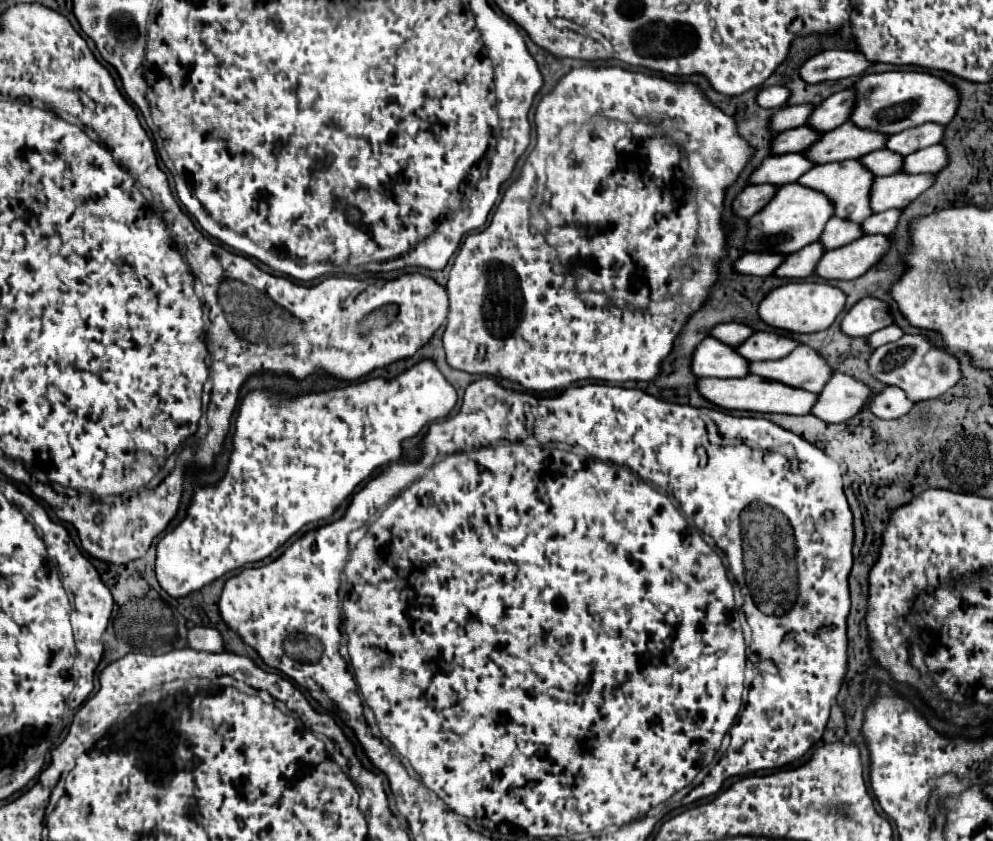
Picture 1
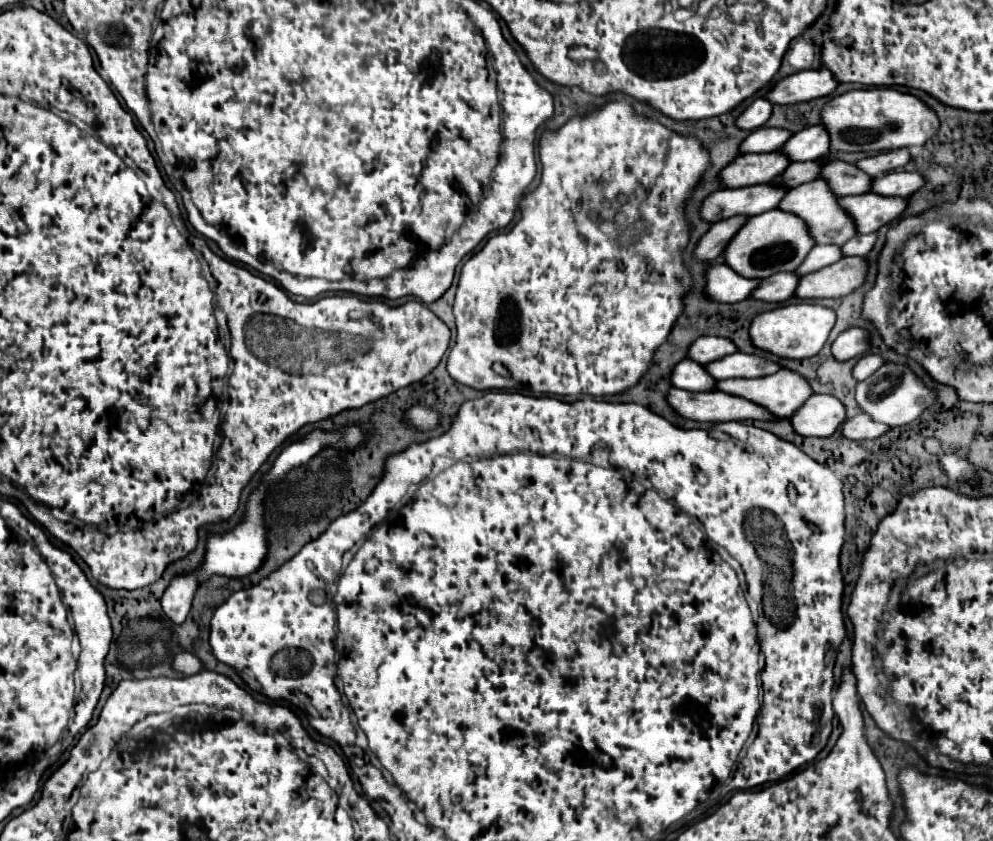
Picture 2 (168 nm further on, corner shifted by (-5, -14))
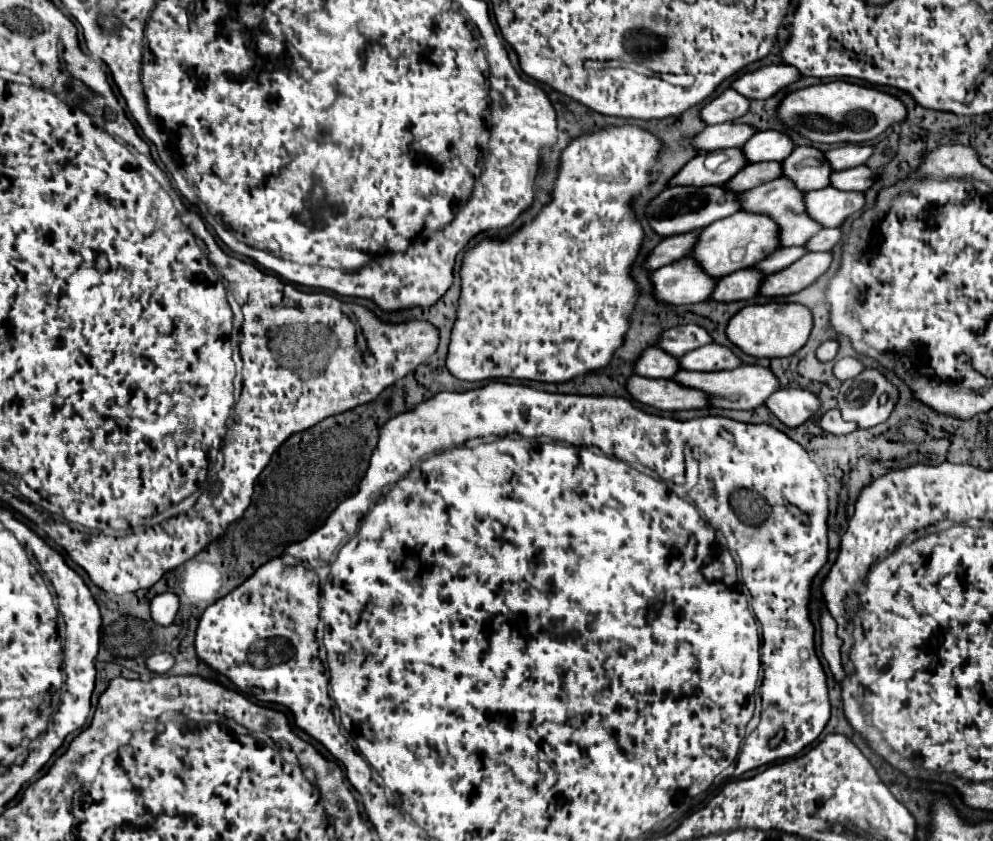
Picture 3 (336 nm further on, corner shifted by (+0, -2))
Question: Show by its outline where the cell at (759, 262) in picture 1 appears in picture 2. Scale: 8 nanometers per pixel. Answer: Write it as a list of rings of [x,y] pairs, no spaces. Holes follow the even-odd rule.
[[[715,264],[707,272],[705,294],[711,300],[733,304],[741,302],[743,298],[749,298],[759,284],[761,280],[747,280],[739,276],[733,268],[727,268],[727,264]]]

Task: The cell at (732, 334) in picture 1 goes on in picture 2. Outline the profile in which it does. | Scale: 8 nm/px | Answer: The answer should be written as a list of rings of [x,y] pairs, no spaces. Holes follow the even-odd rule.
[[[699,336],[689,348],[689,358],[699,364],[707,364],[711,360],[719,360],[719,358],[735,354],[735,352],[737,352],[737,346],[729,338]]]

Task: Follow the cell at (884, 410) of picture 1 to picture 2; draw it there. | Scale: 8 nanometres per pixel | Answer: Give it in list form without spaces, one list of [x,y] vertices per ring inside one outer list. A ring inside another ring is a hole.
[[[865,412],[857,414],[855,418],[849,418],[843,424],[843,434],[845,438],[851,440],[863,440],[863,438],[879,438],[881,434],[885,434],[889,428],[887,424],[879,424],[875,420],[871,420],[871,416],[867,416]]]

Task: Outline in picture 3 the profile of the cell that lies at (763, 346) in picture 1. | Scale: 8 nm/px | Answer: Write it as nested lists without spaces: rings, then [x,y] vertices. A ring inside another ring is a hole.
[[[706,344],[702,348],[690,350],[684,356],[680,356],[678,366],[682,370],[694,370],[694,372],[718,372],[718,370],[738,368],[740,360],[732,354],[732,350],[724,346]]]

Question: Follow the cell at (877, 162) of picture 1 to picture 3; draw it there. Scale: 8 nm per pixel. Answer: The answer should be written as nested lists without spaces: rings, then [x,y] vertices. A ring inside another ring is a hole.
[[[798,146],[782,162],[782,176],[798,184],[802,192],[826,188],[830,184],[830,166],[824,160],[824,154],[810,146]]]

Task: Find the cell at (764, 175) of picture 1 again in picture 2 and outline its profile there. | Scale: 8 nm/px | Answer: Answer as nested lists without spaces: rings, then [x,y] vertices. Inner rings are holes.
[[[777,182],[743,186],[743,188],[727,188],[727,190],[711,194],[703,202],[701,216],[709,222],[719,222],[735,214],[757,216],[761,212],[777,208],[779,200],[783,200],[787,192],[789,188]]]

